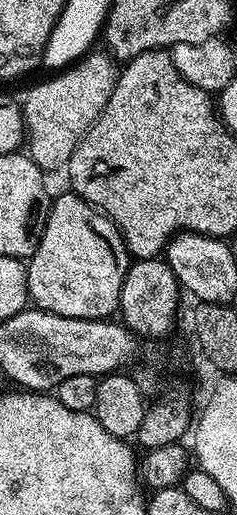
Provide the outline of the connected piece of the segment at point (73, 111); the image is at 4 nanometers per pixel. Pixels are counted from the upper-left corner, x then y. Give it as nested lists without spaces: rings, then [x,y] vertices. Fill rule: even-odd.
[[[93,50],[83,59],[63,68],[53,79],[36,83],[22,98],[26,153],[40,166],[40,170],[51,173],[67,168],[74,149],[84,140],[84,135],[96,124],[118,74],[117,60],[103,50]]]

